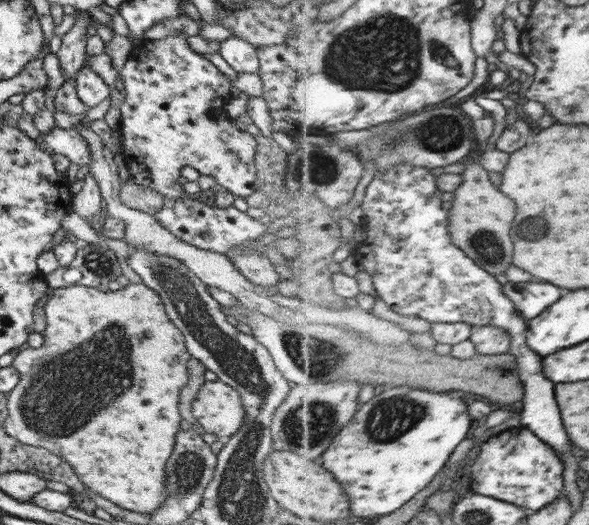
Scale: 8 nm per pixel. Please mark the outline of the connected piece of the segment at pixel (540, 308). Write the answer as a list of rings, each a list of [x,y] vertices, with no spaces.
[[[507,282],[504,284],[505,292],[514,301],[518,311],[523,313],[526,319],[536,319],[542,315],[548,307],[552,307],[556,301],[564,297],[562,289],[552,283],[517,283]]]

